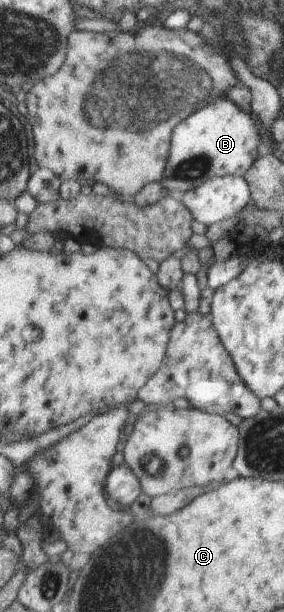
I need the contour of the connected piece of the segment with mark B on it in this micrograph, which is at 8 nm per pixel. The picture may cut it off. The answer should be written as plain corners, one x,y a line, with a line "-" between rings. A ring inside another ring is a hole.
227,97
213,100
201,111
190,115
173,132
167,173
161,182
165,191
181,191
184,194
213,178
244,177
264,151
259,119
253,111
243,111

